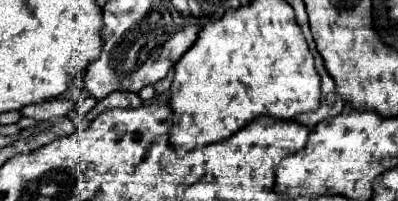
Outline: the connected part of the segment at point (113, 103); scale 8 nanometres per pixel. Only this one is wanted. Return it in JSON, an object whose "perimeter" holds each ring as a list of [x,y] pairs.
{"perimeter":[[[116,91],[116,93],[110,93],[108,97],[100,99],[96,103],[96,107],[92,109],[92,113],[96,117],[96,115],[108,111],[108,109],[128,109],[128,107],[140,107],[140,105],[142,105],[142,99],[138,97],[138,93],[120,93],[120,91]]]}

